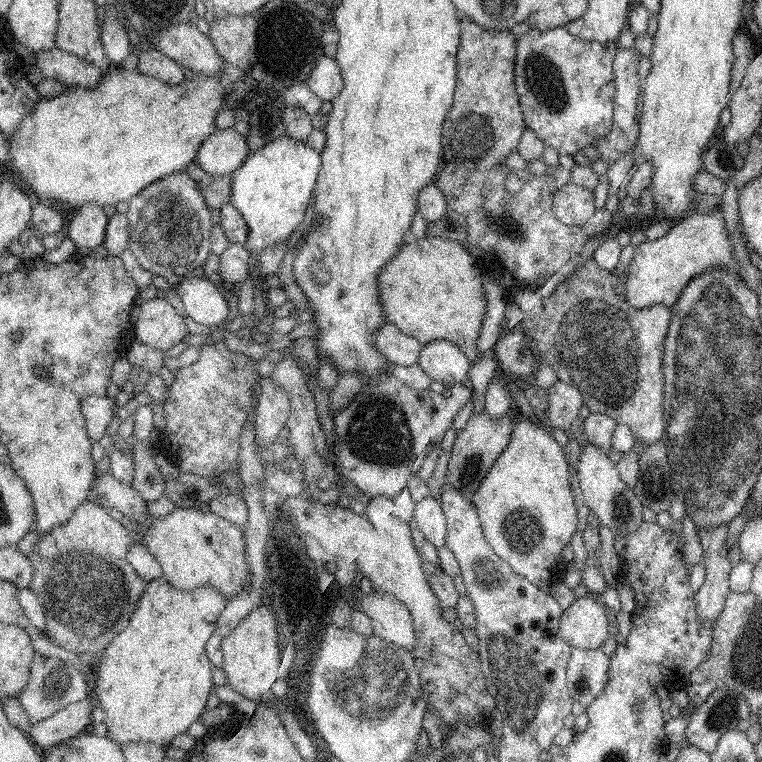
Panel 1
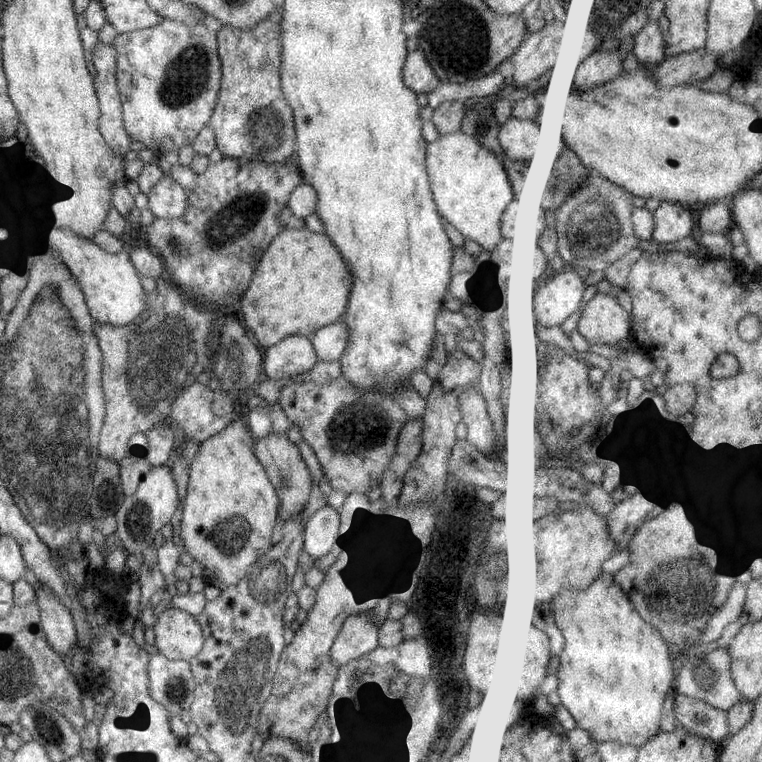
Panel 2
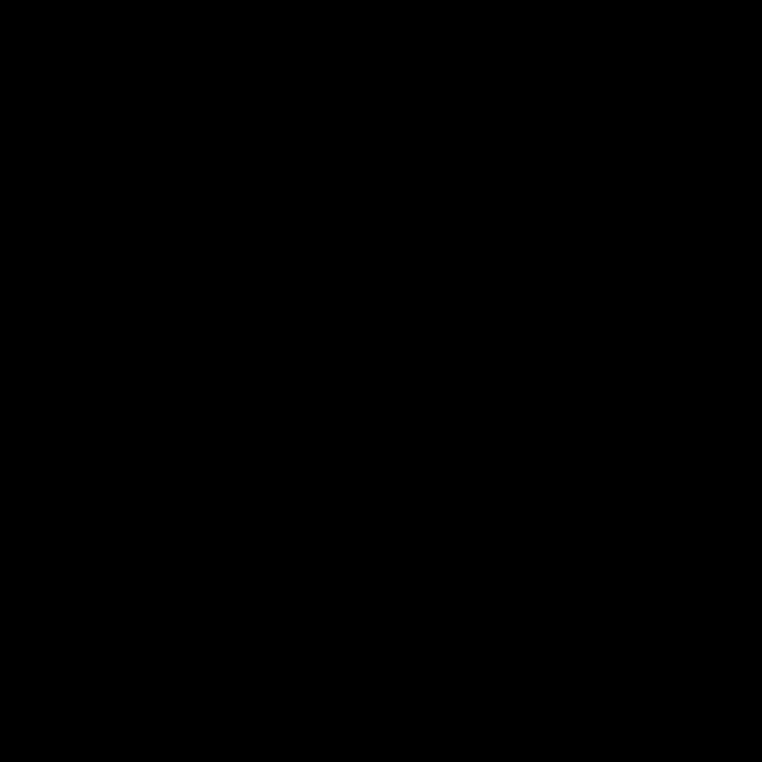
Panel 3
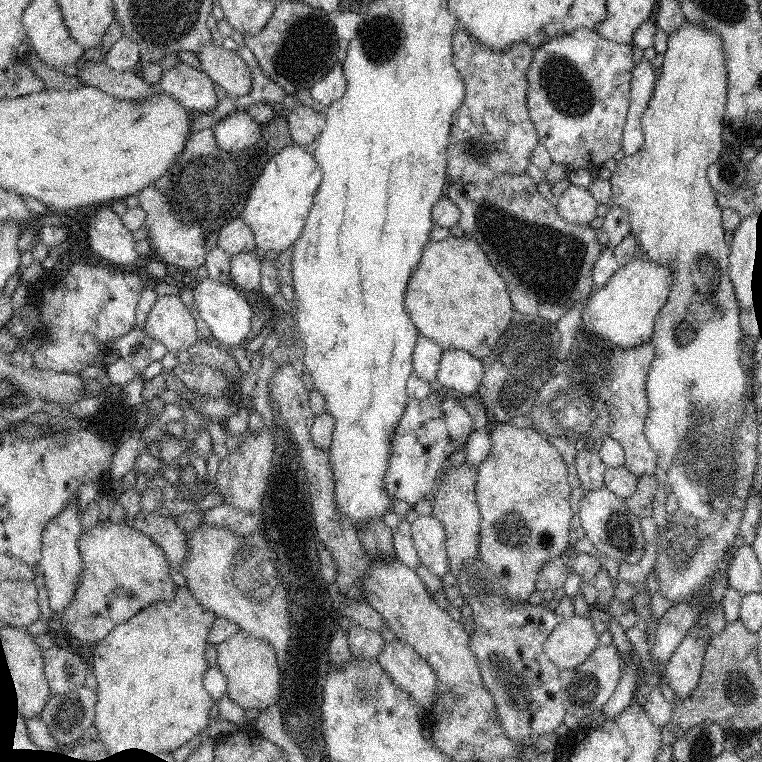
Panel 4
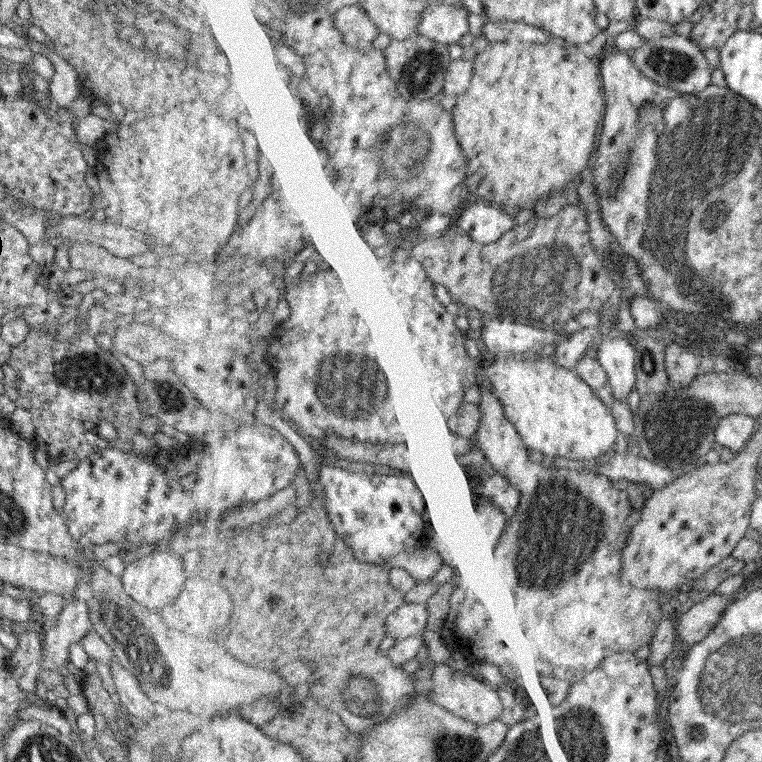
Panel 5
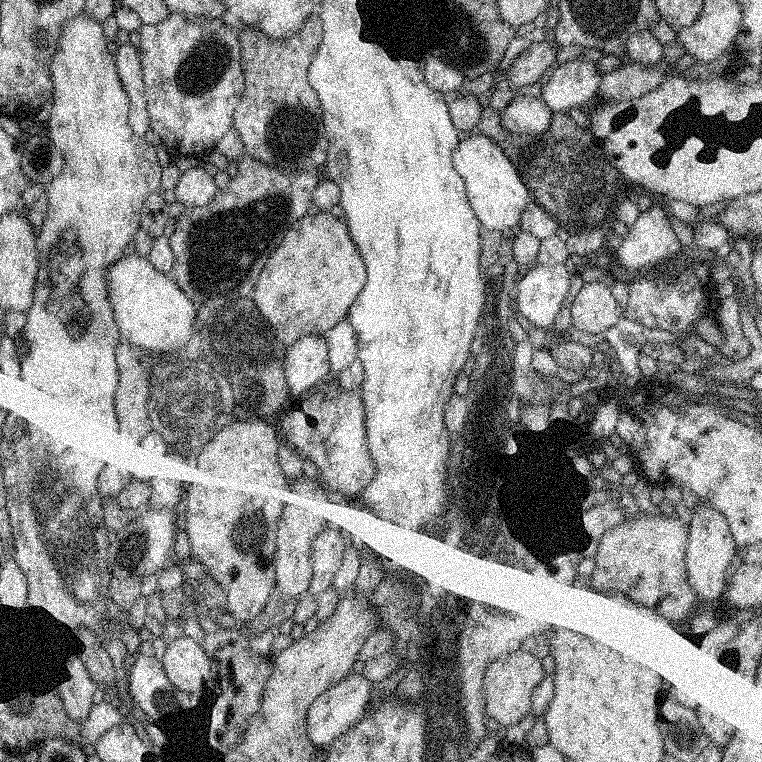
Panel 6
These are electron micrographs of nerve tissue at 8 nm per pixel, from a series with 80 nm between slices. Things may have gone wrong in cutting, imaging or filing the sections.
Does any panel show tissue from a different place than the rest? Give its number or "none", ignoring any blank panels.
5

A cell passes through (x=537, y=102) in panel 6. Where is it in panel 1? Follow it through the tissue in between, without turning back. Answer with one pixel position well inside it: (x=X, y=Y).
(x=222, y=154)

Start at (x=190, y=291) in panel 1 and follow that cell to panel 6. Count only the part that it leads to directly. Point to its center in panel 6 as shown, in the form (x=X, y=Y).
(x=538, y=297)

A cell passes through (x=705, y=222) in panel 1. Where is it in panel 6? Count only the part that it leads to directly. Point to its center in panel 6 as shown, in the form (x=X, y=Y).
(x=151, y=313)

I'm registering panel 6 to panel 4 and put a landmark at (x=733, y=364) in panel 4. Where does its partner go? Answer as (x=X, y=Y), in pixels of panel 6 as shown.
(x=33, y=353)

